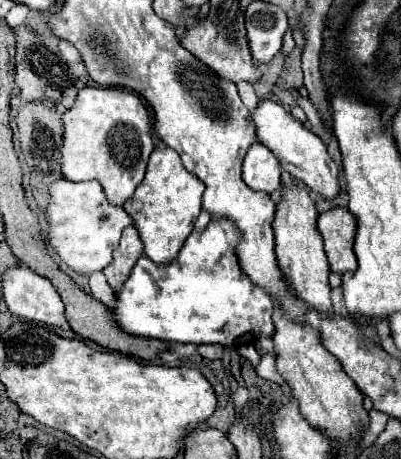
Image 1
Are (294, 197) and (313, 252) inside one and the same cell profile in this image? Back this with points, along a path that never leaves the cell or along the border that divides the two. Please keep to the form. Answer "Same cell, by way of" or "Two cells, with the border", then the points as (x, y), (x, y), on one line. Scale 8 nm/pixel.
Same cell, by way of (306, 224)

